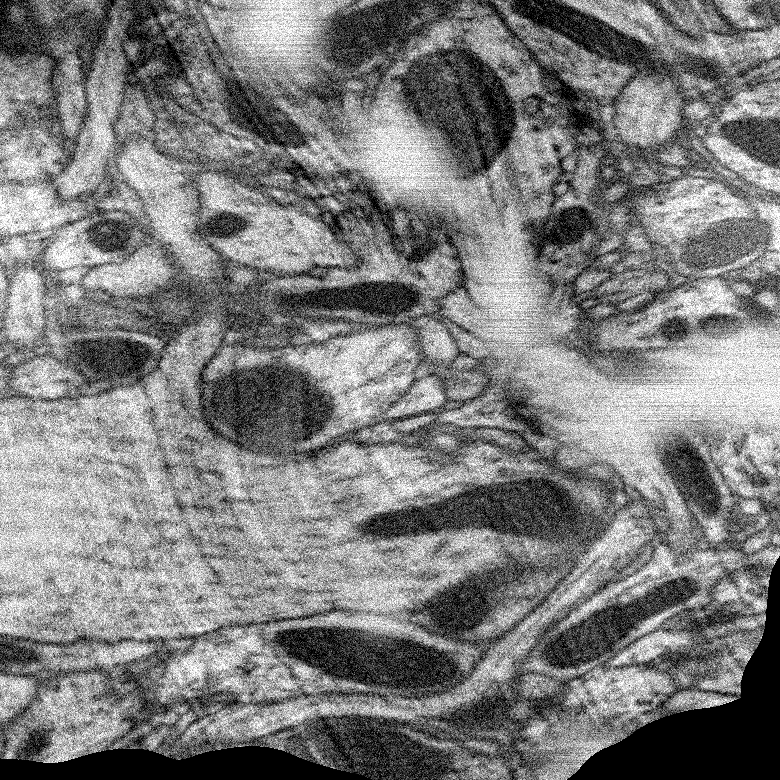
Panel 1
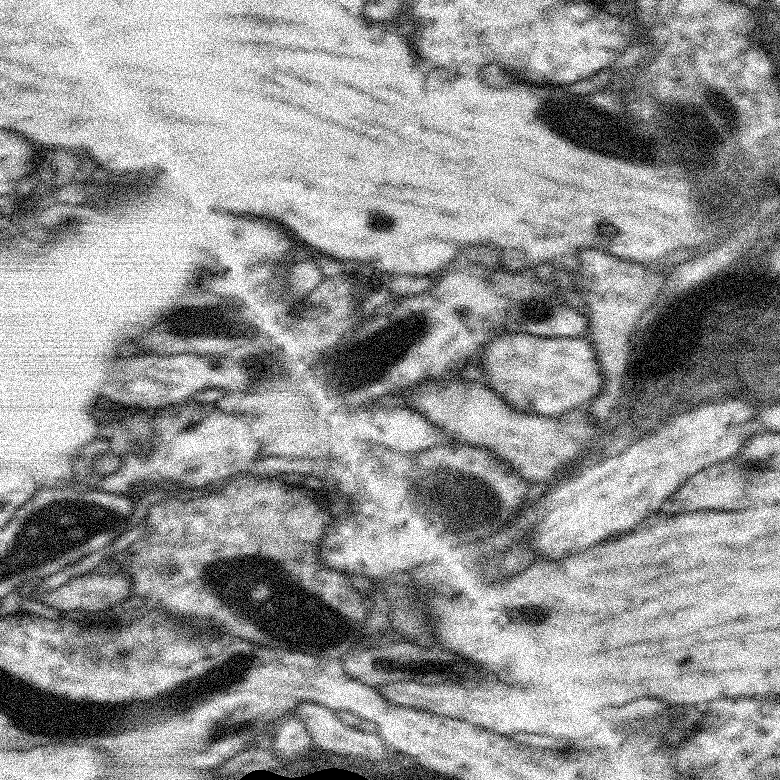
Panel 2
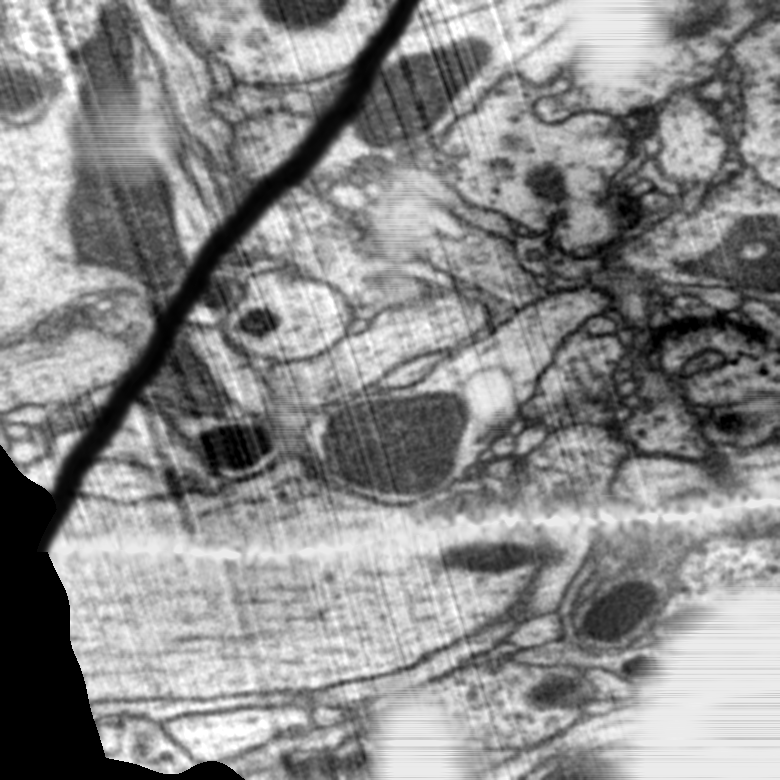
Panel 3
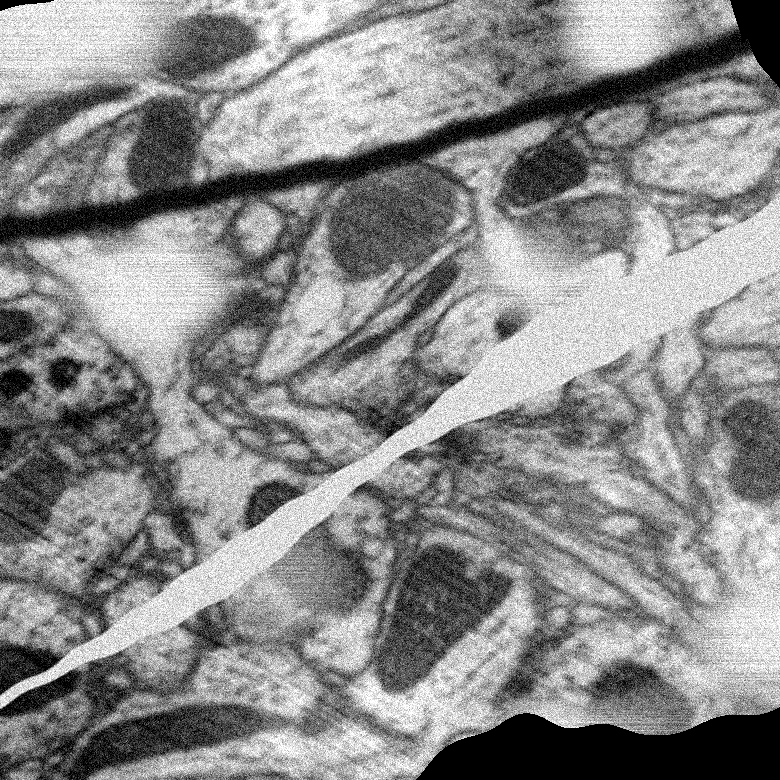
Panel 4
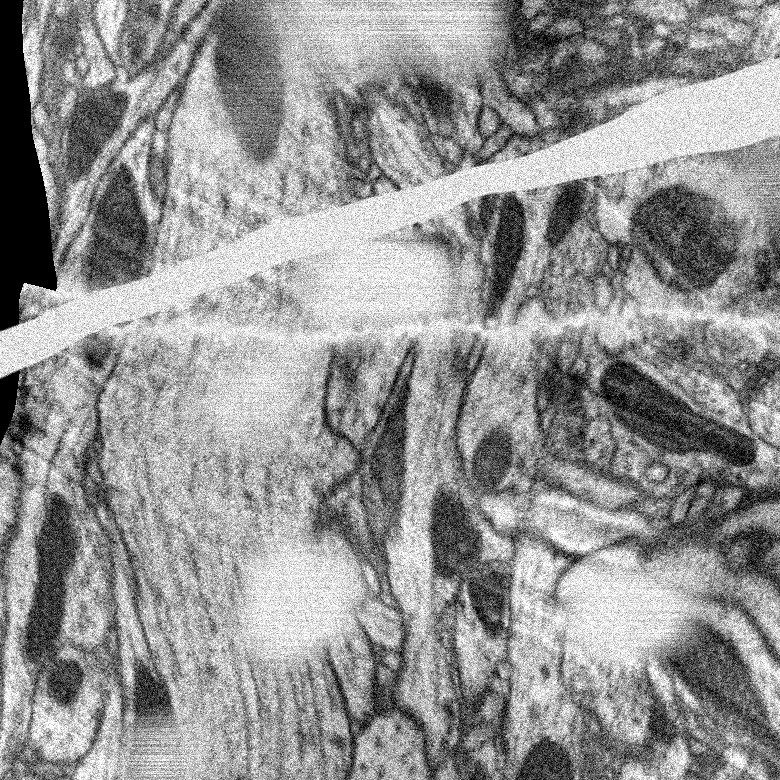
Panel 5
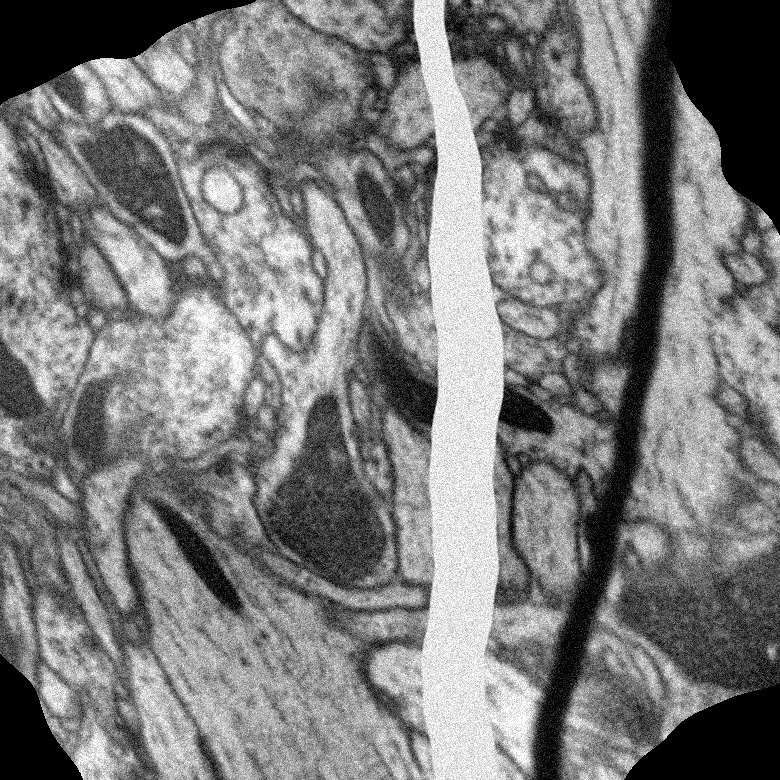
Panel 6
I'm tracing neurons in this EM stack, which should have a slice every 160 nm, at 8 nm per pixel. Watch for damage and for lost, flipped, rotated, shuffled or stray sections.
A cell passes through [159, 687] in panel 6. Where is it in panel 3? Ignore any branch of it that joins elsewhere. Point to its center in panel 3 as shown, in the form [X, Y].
[209, 738]

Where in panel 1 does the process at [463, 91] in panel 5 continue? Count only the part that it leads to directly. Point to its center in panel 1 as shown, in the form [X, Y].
[458, 307]

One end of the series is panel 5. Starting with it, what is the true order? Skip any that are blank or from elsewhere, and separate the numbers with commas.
5, 1, 4, 3, 6, 2

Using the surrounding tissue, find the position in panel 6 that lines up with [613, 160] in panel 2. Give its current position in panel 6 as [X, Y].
[713, 521]

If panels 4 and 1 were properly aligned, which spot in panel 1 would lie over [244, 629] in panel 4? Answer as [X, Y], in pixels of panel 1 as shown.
[564, 113]

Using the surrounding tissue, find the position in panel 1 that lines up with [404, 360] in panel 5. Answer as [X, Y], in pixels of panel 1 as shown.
[300, 346]

